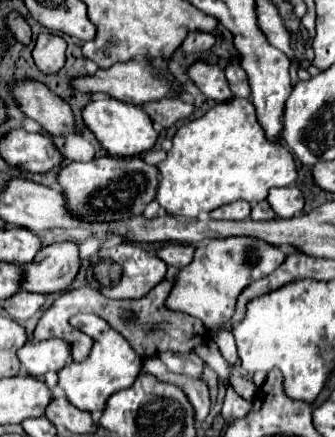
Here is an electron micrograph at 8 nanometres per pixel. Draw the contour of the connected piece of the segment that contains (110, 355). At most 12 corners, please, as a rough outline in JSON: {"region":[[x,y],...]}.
{"region":[[100,316],[70,324],[94,344],[58,370],[76,408],[104,410],[130,388],[142,358]]}

